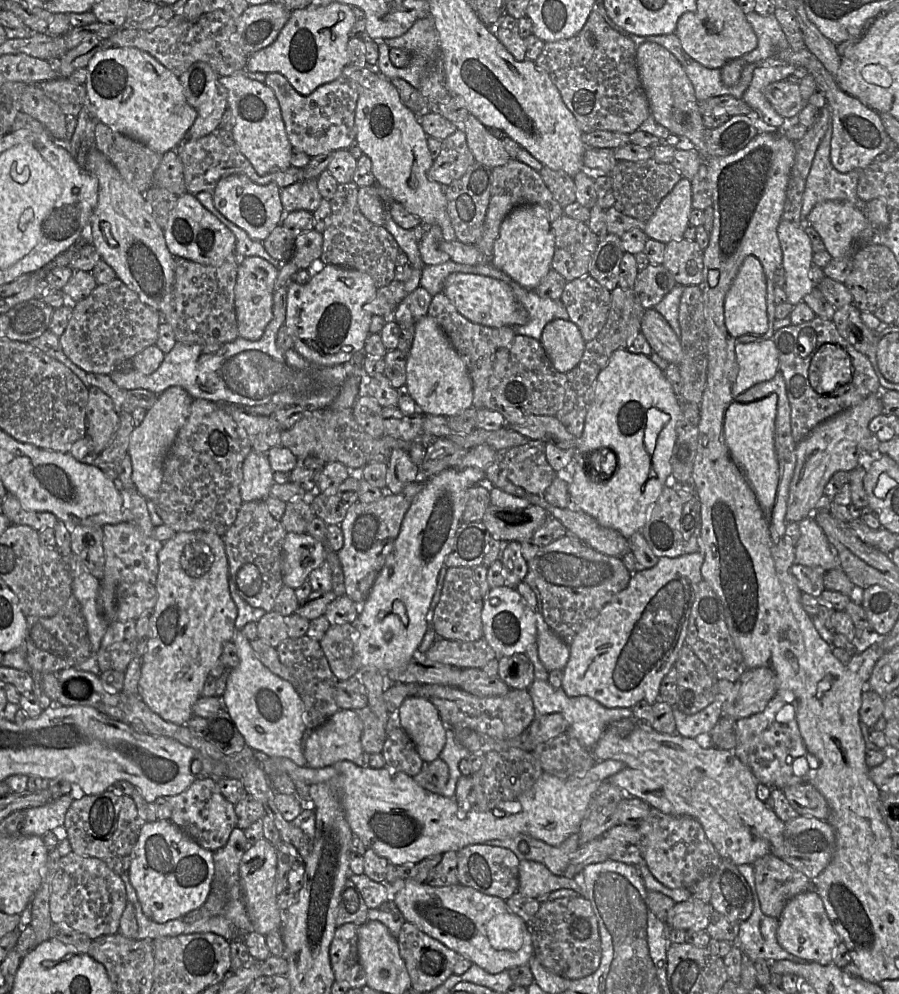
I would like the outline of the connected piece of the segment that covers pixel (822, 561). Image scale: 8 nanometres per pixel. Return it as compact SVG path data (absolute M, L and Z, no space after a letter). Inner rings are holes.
M808 516L799 523L800 537L795 547L795 563L820 567L824 571L840 567L836 549L829 543L821 527Z

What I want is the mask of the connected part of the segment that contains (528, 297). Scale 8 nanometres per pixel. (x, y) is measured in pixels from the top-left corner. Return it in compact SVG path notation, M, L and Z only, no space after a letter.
M511 278L509 286L520 305L529 312L529 321L523 326L512 326L516 334L522 334L540 340L546 324L555 319L569 320L569 314L559 300L542 298L534 290L529 290Z

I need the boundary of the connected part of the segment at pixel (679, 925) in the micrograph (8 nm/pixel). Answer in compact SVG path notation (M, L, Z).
M691 898L688 901L676 903L669 911L665 924L672 929L706 931L713 911L710 903Z

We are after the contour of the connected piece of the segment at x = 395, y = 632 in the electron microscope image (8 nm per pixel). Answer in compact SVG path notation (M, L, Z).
M450 467L424 480L422 490L404 516L399 534L383 568L360 606L360 614L355 623L355 655L358 658L359 669L376 669L385 674L405 666L413 658L429 627L426 617L437 588L438 576L446 557L452 551L456 531L462 522L467 491L473 485L480 485L488 490L496 488L490 487L486 472L477 467L462 470Z

